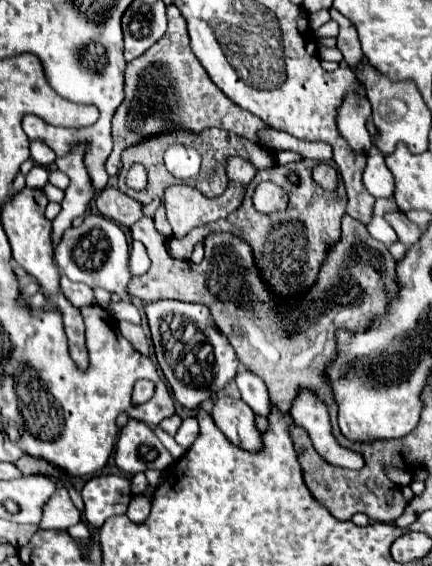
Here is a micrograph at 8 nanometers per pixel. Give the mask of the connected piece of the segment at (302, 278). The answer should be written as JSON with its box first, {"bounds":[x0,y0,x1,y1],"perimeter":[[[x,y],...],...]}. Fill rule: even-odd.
{"bounds":[168,159,346,297],"perimeter":[[[304,159],[300,163],[288,163],[282,167],[272,167],[266,171],[258,171],[258,175],[252,179],[250,189],[242,201],[242,205],[226,219],[198,227],[190,231],[184,239],[168,239],[168,251],[176,259],[190,259],[192,251],[198,243],[202,243],[208,233],[232,233],[246,241],[252,247],[254,263],[260,271],[260,277],[268,283],[272,293],[282,297],[298,297],[300,293],[312,289],[312,285],[318,279],[318,271],[326,261],[326,253],[340,241],[340,219],[346,209],[346,191],[344,183],[340,179],[336,191],[326,191],[320,185],[312,181],[312,167],[316,163],[310,159]],[[288,173],[298,175],[298,185],[288,181]],[[260,181],[272,181],[278,187],[282,187],[288,193],[288,207],[282,213],[258,213],[252,205],[252,189]]]}

